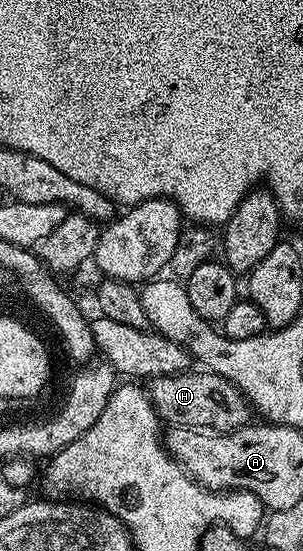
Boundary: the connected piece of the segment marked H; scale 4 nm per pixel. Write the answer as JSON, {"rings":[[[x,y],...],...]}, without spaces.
{"rings":[[[194,371],[156,376],[149,381],[148,395],[159,421],[175,428],[200,428],[211,432],[235,432],[251,423],[252,409],[246,395],[231,380],[215,372]]]}

